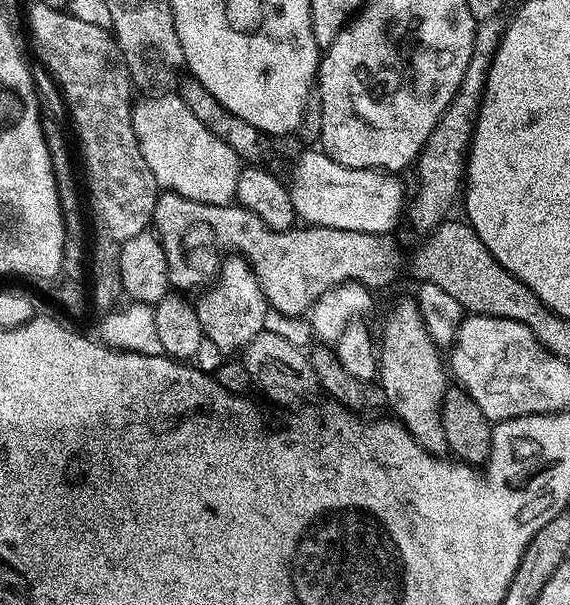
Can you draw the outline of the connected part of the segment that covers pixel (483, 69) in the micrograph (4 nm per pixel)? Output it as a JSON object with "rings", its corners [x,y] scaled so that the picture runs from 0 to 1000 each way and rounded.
{"rings":[[[882,30],[846,31],[837,36],[832,74],[825,88],[825,101],[818,107],[818,121],[789,167],[789,174],[775,187],[768,207],[754,220],[744,245],[726,264],[730,283],[730,317],[721,317],[719,334],[712,342],[712,362],[742,385],[756,385],[788,360],[786,347],[793,334],[802,334],[818,294],[818,264],[828,241],[828,215],[835,212],[835,190],[842,183],[842,169],[849,164],[849,142],[860,121],[860,107],[867,101],[867,88],[874,81],[879,61],[884,60],[888,38]]]}

